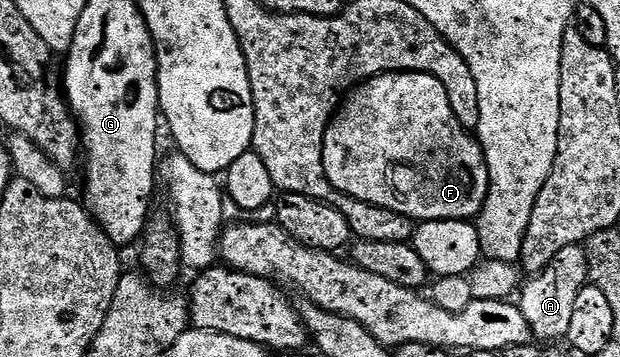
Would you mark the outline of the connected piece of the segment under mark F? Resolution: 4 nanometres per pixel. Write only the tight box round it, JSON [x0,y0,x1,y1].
[323,74,491,222]

